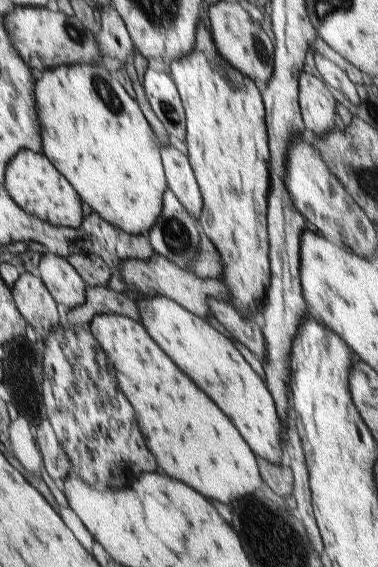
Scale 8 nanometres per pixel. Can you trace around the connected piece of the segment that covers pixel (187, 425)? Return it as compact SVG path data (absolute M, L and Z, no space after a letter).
M101 314L91 320L88 330L101 343L101 347L106 353L106 359L115 372L117 385L136 410L136 420L138 420L144 440L146 440L146 446L150 448L152 456L158 458L160 468L168 476L178 478L178 480L186 482L188 486L194 486L194 490L202 490L202 494L206 494L206 498L218 500L222 504L230 504L232 500L238 500L238 498L262 488L265 495L279 508L289 510L282 497L275 494L267 485L264 486L258 466L256 466L254 453L232 421L209 396L206 396L194 384L189 375L184 374L168 358L168 355L150 338L141 321L135 321L125 315Z

